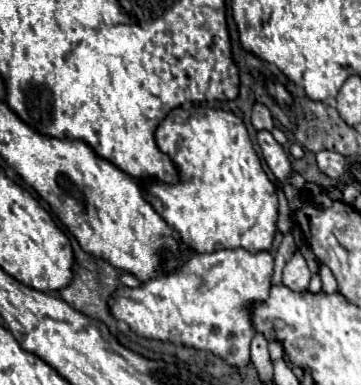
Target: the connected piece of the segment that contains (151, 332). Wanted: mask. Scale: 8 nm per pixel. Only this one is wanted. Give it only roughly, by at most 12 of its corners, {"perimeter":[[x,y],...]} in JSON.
{"perimeter":[[190,255],[120,287],[114,319],[148,339],[250,363],[274,255]]}

